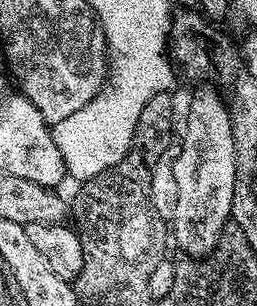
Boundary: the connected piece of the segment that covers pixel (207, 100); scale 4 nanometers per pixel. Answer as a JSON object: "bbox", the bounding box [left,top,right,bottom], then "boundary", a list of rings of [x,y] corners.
{"bbox":[168,90,236,260],"boundary":[[[198,90],[190,98],[190,107],[186,110],[186,131],[182,134],[182,147],[179,148],[178,154],[173,155],[174,175],[176,176],[176,212],[174,217],[169,219],[168,230],[172,235],[172,242],[183,250],[183,255],[189,256],[191,259],[197,260],[204,258],[206,255],[214,251],[214,245],[218,242],[222,230],[226,227],[226,223],[231,221],[230,209],[232,208],[232,192],[236,184],[236,154],[234,152],[234,141],[232,140],[232,120],[230,119],[230,111],[228,109],[227,99],[222,99],[214,90]]]}

